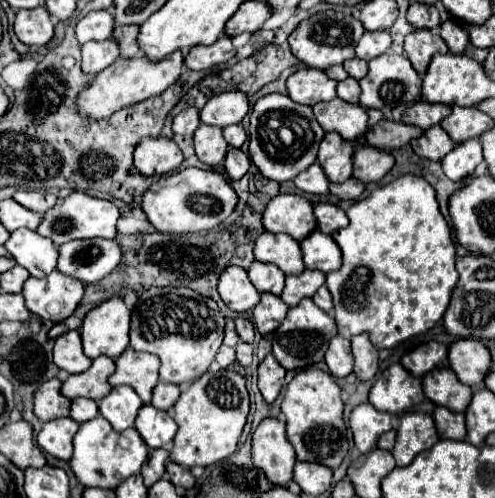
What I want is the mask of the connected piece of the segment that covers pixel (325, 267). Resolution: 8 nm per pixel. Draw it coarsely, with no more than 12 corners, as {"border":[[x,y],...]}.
{"border":[[314,230],[300,242],[304,264],[324,274],[342,266],[330,234]]}

